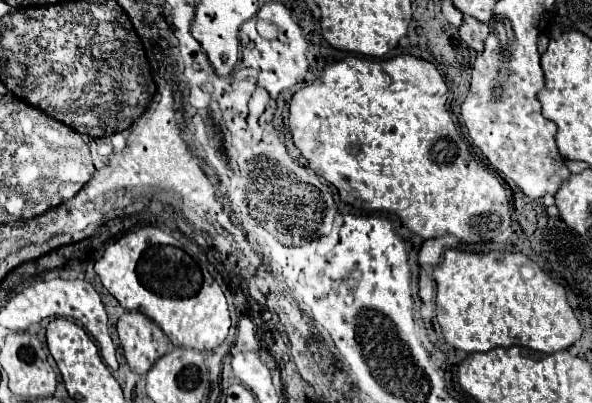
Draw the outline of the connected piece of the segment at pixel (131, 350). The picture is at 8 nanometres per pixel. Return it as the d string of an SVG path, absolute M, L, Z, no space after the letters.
M125 311L117 321L117 333L131 371L139 375L145 375L169 349L169 339L161 327L139 311Z

